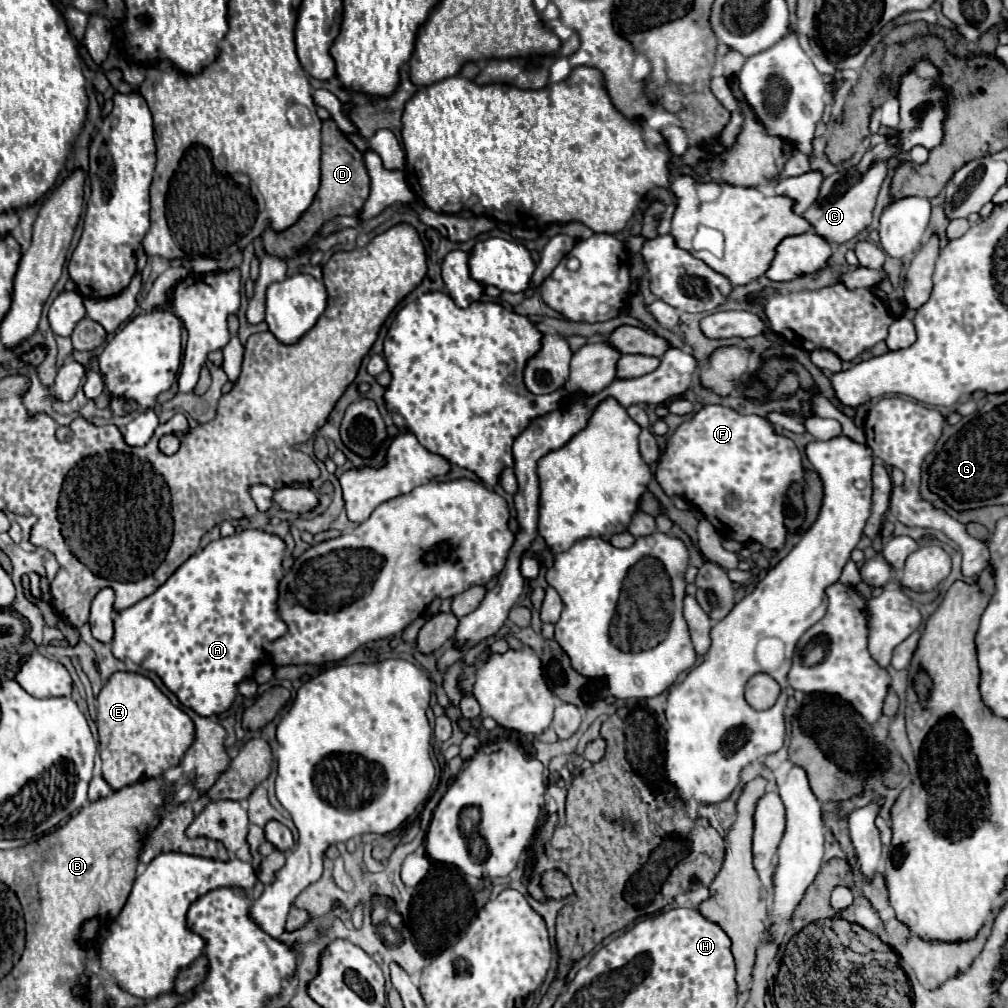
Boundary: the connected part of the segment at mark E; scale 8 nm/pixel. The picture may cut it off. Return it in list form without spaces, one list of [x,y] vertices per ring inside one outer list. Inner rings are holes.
[[[114,673],[96,701],[102,777],[114,791],[162,777],[166,769],[182,763],[182,755],[186,755],[186,747],[194,739],[194,723],[150,679],[138,673]]]

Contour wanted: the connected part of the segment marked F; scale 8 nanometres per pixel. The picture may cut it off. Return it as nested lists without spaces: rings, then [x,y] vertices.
[[[704,405],[691,421],[682,423],[666,439],[666,453],[662,453],[656,467],[656,481],[668,497],[682,497],[696,505],[704,517],[724,539],[740,543],[758,541],[768,549],[782,549],[786,543],[784,525],[784,495],[794,481],[802,479],[802,461],[794,443],[778,435],[772,423],[758,415],[740,415],[730,407]]]

